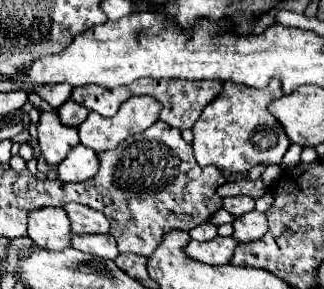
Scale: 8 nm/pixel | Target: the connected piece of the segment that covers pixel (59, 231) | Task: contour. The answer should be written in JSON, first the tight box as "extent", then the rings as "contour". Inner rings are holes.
{"extent":[29,208,71,250],"contour":[[[43,208],[29,216],[29,238],[37,248],[63,250],[71,246],[71,226],[63,208]]]}

